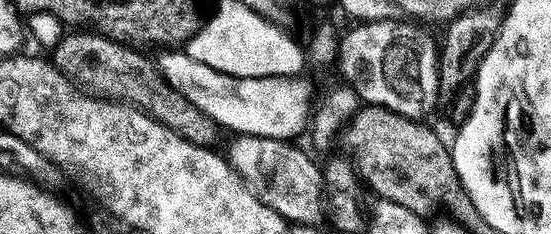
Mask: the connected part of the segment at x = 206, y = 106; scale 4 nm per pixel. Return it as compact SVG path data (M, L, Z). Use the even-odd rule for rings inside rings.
M162 50L157 53L156 63L162 76L172 87L184 94L194 106L204 110L221 129L231 128L234 134L263 136L273 140L293 141L307 131L312 120L310 84L296 76L261 76L244 78L212 70L204 62L196 62L189 51Z

